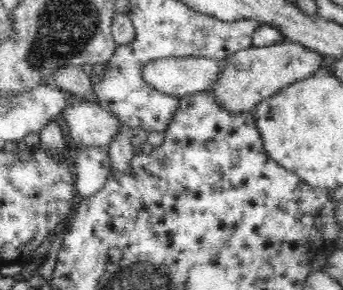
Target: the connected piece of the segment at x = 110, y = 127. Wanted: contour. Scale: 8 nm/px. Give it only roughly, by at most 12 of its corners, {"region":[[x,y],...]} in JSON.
{"region":[[96,104],[62,114],[77,146],[110,148],[123,122]]}

